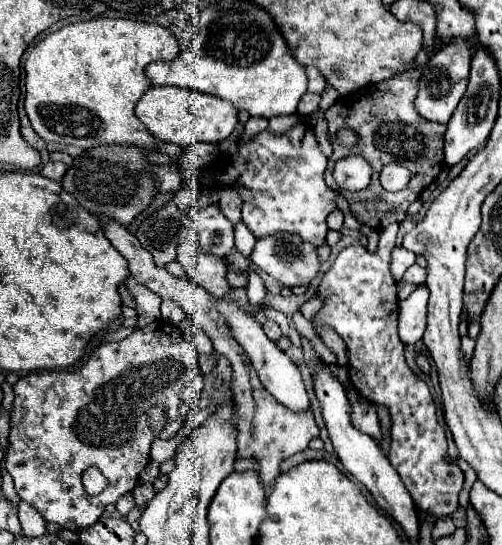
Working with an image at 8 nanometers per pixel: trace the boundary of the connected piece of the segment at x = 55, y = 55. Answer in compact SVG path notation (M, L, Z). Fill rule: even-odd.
M90 19L82 23L66 25L50 35L46 35L26 59L26 113L34 131L46 143L78 145L78 147L98 147L98 145L136 145L142 149L154 149L170 155L172 159L180 157L182 149L174 143L156 139L134 115L134 105L142 93L150 87L150 79L144 75L146 65L152 61L170 61L178 55L176 37L160 25L138 23L128 19Z

